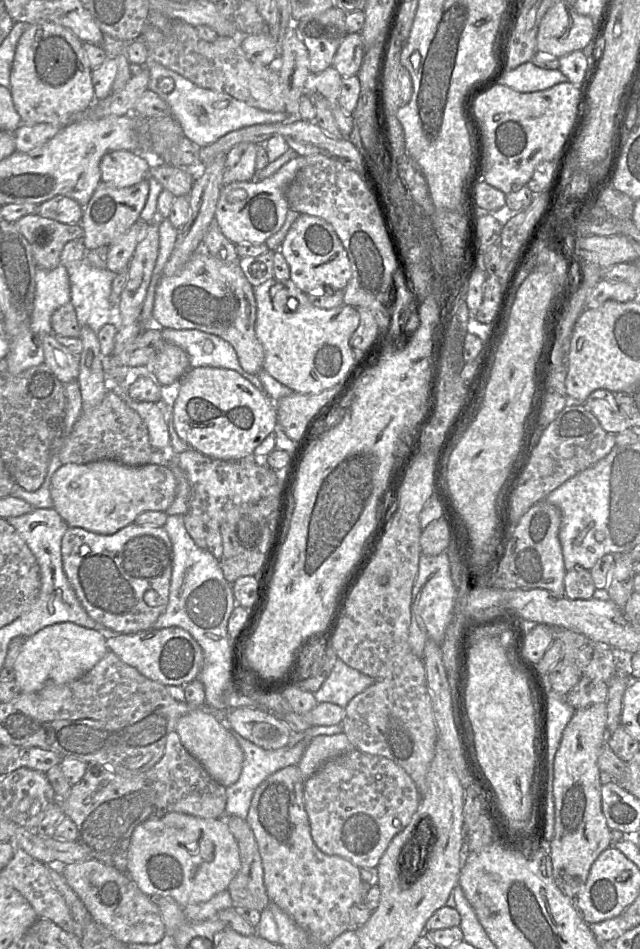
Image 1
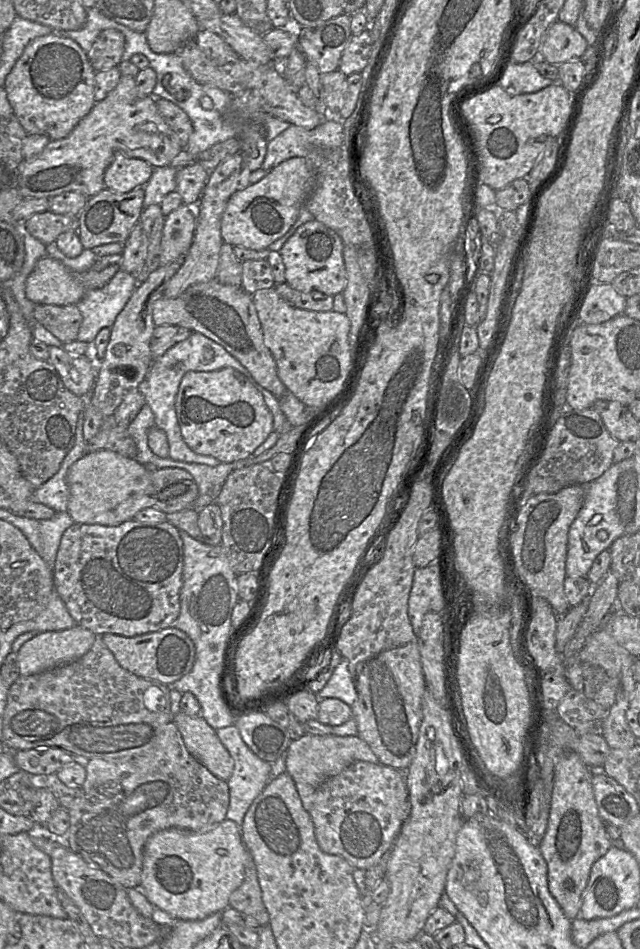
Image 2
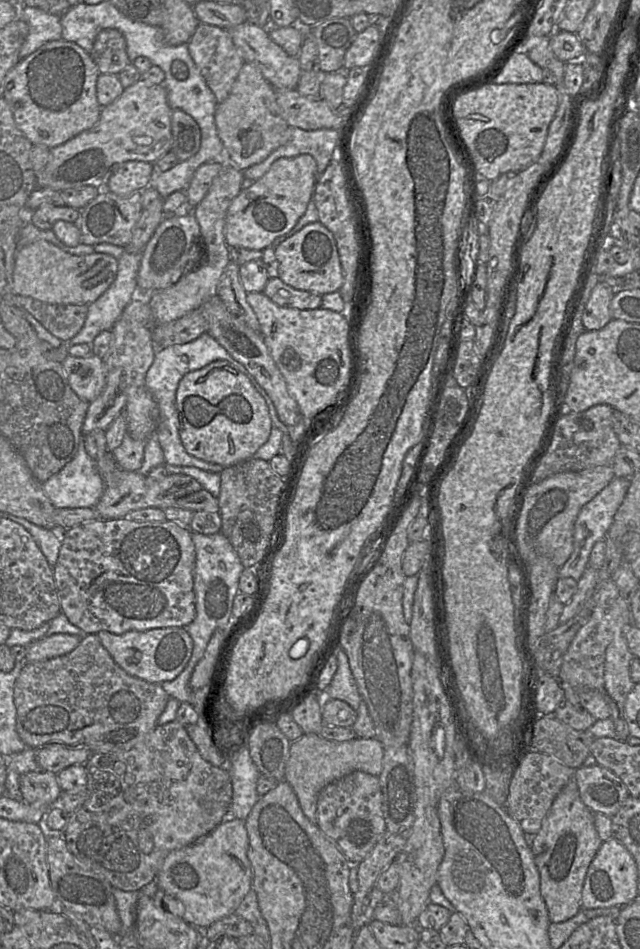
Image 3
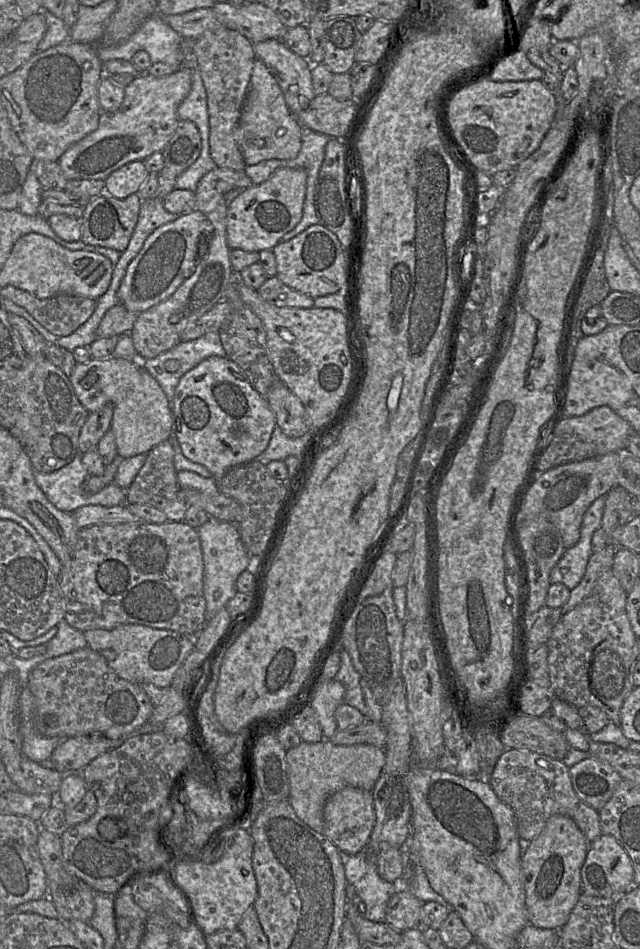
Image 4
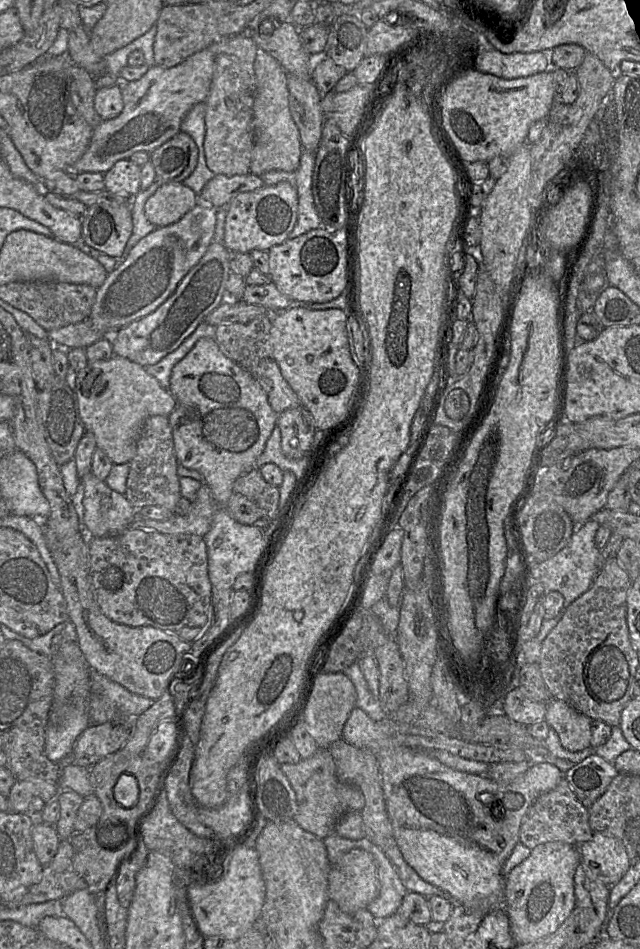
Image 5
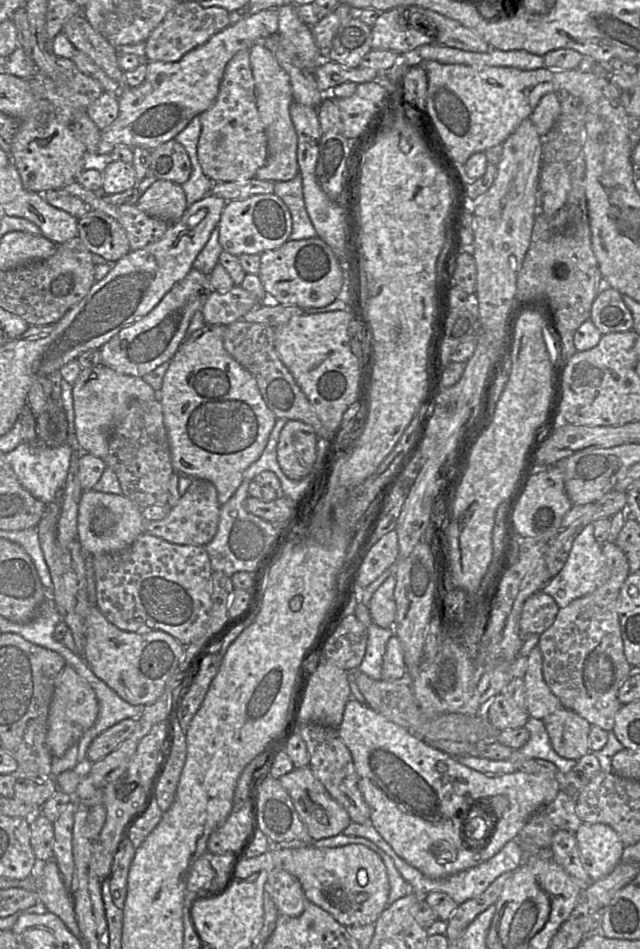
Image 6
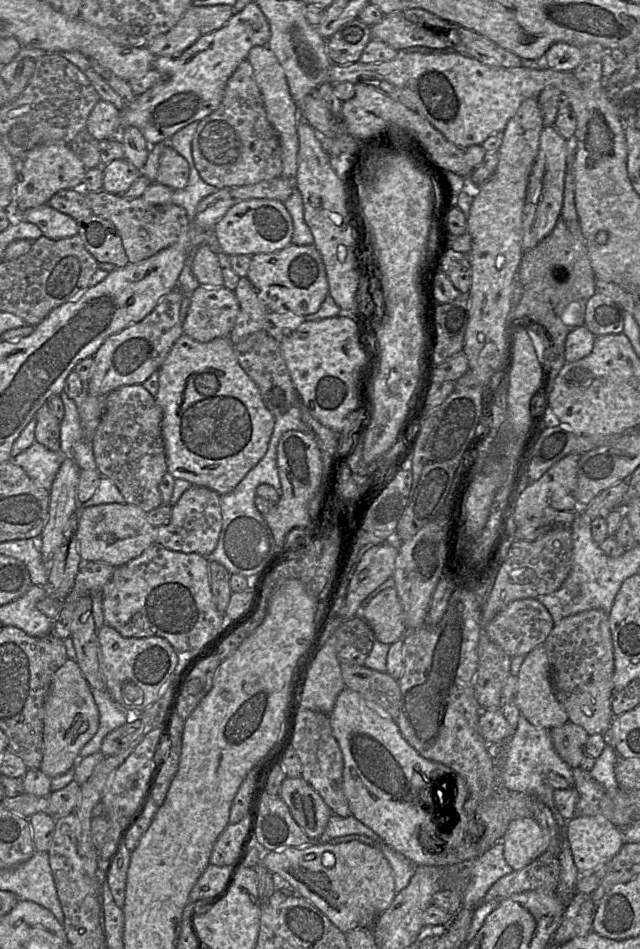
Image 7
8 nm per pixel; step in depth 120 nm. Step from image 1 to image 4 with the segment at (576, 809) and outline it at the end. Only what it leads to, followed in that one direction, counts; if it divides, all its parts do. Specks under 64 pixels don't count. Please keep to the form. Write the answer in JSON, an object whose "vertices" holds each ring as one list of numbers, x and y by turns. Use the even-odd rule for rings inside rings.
{"vertices":[[551,816,541,833,521,858,525,904,529,924,536,928,560,930,568,921,582,892,581,869,590,843,568,816]]}

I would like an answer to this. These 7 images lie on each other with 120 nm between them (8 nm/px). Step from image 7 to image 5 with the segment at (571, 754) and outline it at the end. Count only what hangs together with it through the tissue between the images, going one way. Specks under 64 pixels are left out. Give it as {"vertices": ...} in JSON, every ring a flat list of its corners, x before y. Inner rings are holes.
{"vertices":[[550,698,544,720,556,731,566,750,577,752,590,746,592,719,566,702]]}

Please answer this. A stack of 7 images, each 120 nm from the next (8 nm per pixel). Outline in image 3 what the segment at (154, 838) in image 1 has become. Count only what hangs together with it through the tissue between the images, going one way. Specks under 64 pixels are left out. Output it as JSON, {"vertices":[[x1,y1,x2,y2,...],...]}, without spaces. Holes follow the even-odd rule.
{"vertices":[[228,817,203,840,171,851,155,883,184,908,182,919,199,930,234,914,252,889,252,866,248,858,249,838,245,820]]}

